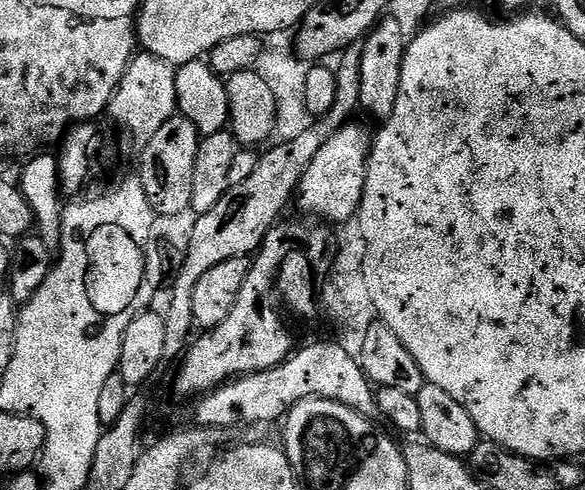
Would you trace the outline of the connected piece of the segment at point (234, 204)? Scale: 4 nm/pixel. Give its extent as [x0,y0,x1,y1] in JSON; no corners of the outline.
[150,42,363,373]

